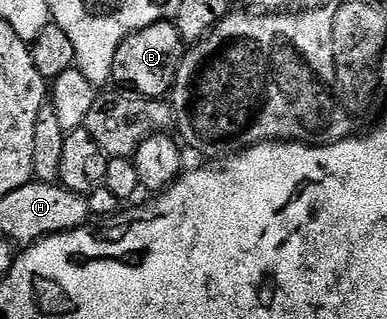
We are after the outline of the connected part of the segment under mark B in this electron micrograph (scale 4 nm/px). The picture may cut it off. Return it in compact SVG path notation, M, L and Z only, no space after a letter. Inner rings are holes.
M159 20L146 28L135 30L116 48L112 78L119 87L129 88L146 98L162 100L174 89L176 72L182 63L184 43L177 25Z

